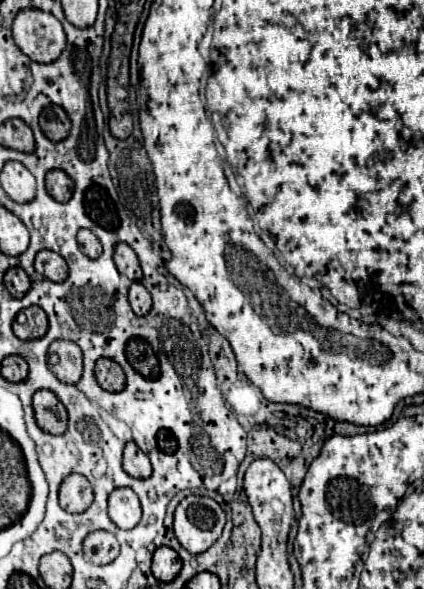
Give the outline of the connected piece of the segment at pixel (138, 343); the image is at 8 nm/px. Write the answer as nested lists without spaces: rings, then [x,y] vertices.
[[[133,338],[127,344],[127,360],[141,376],[153,378],[153,380],[159,376],[159,360],[157,360],[153,348],[145,340]]]

